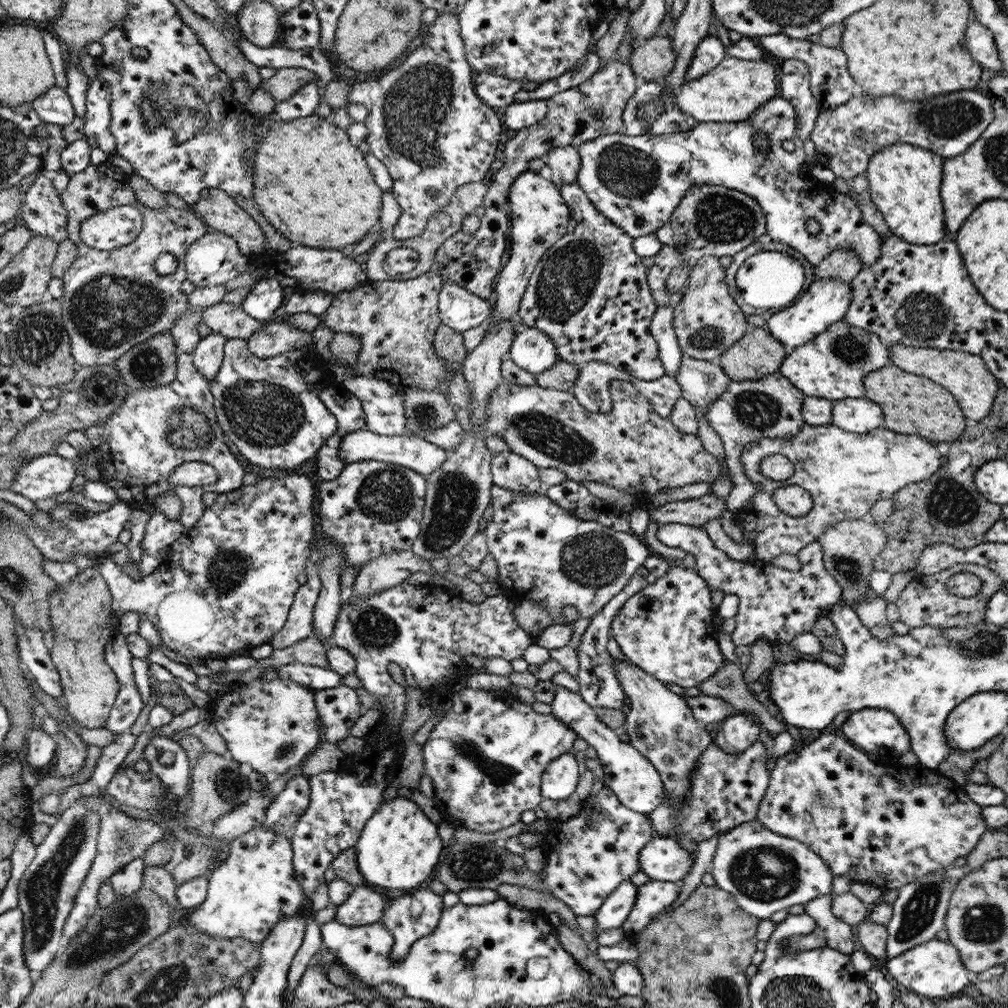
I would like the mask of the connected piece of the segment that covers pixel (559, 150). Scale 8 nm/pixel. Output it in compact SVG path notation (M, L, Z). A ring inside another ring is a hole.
M570 145L556 147L546 155L545 161L552 169L551 181L557 186L577 180L581 165L581 156L577 147Z

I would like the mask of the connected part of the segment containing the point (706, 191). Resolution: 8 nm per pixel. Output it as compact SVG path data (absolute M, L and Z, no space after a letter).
M694 185L682 197L668 222L655 230L656 237L662 245L672 246L678 250L684 263L672 271L666 281L666 290L677 293L683 290L692 267L700 258L712 256L734 256L745 250L766 233L765 214L761 206L748 194L729 189L722 185Z

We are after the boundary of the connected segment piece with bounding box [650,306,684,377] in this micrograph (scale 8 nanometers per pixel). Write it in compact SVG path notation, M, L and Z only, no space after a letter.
M658 306L651 321L650 332L658 343L659 357L663 362L665 375L675 377L684 354L673 327L673 308Z

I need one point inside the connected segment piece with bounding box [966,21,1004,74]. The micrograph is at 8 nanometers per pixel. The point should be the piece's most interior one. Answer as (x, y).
(980, 42)

